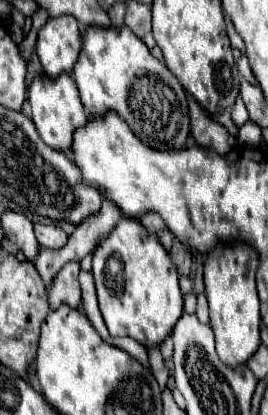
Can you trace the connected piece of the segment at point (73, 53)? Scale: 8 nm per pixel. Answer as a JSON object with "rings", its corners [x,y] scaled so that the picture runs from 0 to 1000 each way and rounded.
{"rings":[[[272,39],[183,43],[138,82],[138,135],[175,188],[272,173],[302,125],[302,72]]]}

